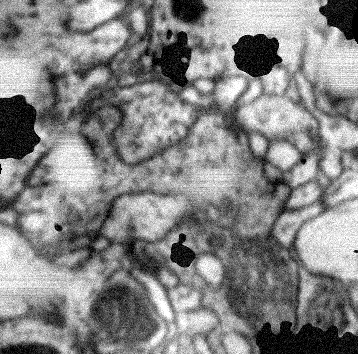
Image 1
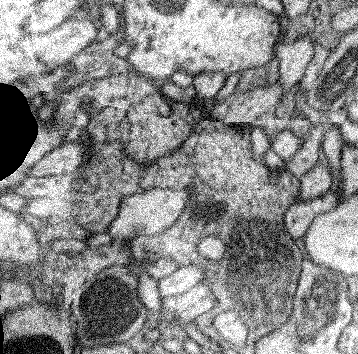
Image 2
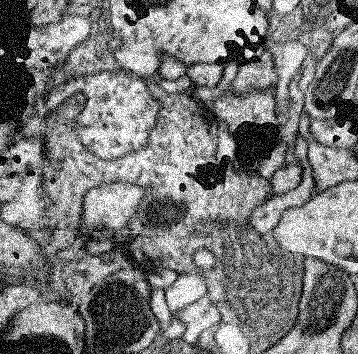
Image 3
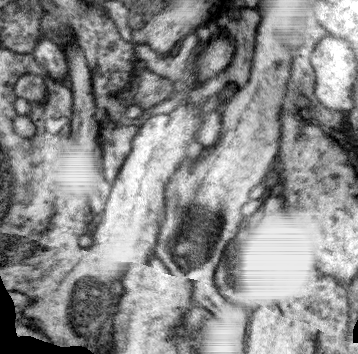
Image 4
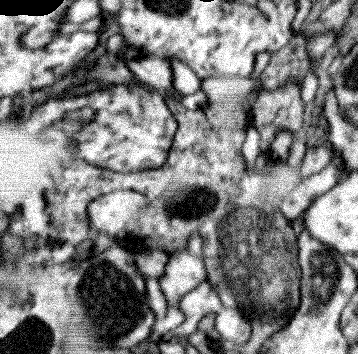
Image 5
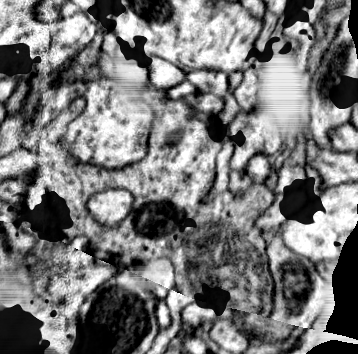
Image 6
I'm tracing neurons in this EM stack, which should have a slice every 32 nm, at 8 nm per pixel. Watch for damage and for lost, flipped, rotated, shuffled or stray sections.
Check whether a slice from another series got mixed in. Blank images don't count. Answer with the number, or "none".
4

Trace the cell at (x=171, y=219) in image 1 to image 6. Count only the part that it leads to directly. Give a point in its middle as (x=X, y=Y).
(x=109, y=209)

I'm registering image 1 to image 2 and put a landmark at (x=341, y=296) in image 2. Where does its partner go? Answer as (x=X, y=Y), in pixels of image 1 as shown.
(x=346, y=304)

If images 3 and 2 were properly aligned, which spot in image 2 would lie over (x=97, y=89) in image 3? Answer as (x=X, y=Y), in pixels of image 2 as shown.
(x=105, y=93)

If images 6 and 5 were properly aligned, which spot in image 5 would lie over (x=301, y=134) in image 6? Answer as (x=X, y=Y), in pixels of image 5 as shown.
(x=324, y=111)

